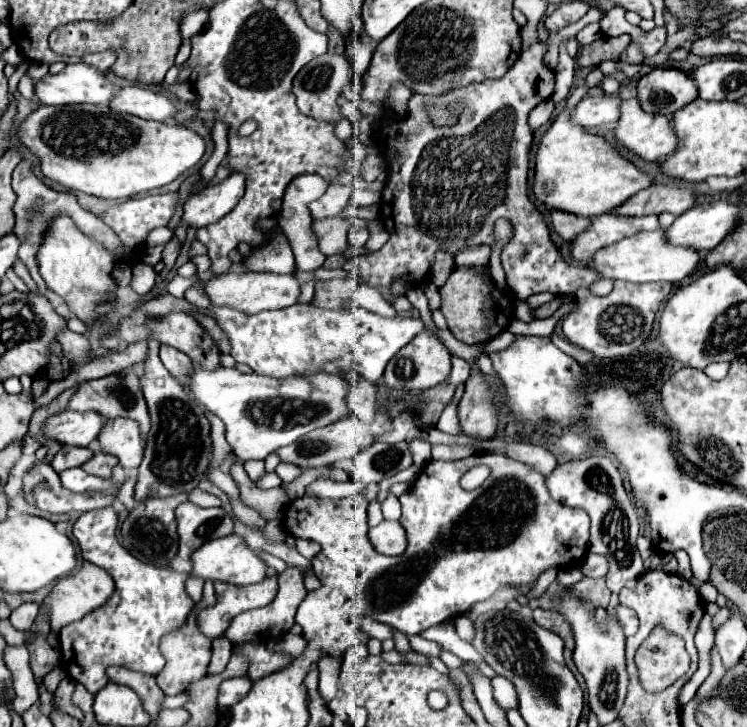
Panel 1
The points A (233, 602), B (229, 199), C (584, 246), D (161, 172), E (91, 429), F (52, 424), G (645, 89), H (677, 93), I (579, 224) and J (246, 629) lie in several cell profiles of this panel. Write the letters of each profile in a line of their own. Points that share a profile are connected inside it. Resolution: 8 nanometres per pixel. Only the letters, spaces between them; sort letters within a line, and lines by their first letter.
A
B
C
D
E F
G H
I
J

